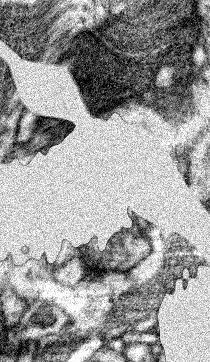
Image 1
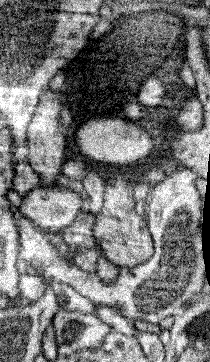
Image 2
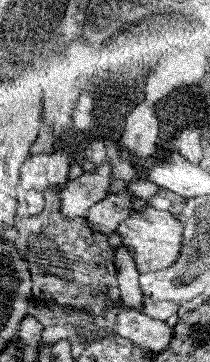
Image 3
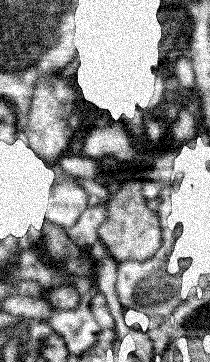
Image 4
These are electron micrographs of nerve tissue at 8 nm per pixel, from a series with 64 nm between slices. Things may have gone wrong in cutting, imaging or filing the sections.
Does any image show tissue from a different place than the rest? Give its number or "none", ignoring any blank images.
none

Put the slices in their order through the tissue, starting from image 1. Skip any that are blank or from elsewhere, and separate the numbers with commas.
1, 2, 4, 3

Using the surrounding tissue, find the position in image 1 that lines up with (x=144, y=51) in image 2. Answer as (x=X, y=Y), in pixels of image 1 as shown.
(x=152, y=42)

